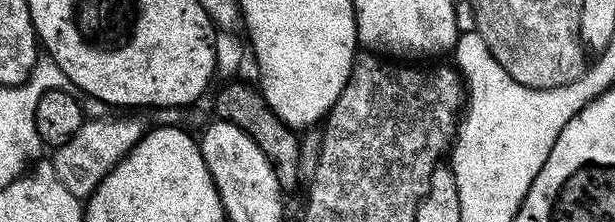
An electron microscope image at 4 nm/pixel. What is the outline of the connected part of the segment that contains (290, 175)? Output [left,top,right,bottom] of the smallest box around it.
[216,81,303,193]

